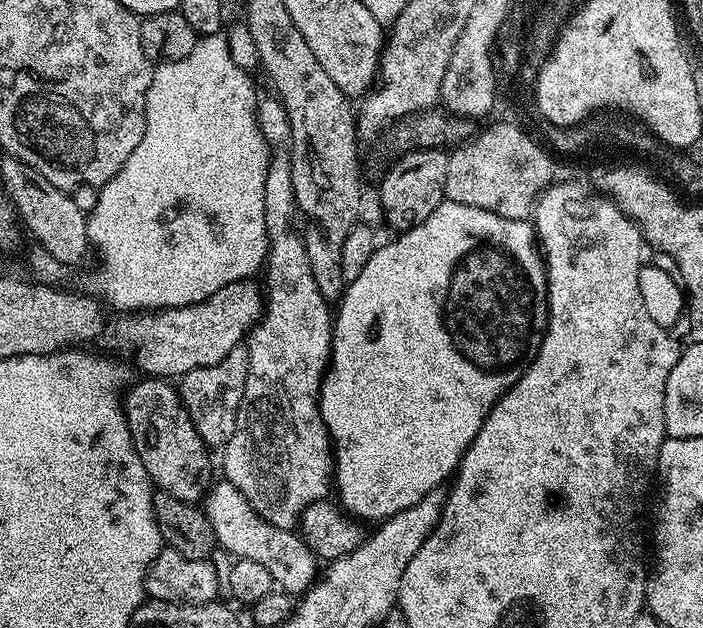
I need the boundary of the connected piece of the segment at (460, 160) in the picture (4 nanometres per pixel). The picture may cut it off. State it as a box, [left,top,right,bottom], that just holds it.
[445,124,554,220]

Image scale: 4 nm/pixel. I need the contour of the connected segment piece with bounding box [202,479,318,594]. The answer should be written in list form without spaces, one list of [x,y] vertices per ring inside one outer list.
[[[221,479],[209,487],[202,507],[210,526],[214,528],[216,543],[236,560],[259,562],[270,573],[273,585],[289,594],[303,594],[318,579],[318,558],[293,529],[267,524],[246,502],[246,498],[229,480]]]

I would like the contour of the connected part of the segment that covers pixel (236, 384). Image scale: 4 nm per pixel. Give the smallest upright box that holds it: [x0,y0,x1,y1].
[179,346,248,449]

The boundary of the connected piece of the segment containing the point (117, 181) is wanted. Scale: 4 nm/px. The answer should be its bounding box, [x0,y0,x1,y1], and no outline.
[87,34,270,314]

